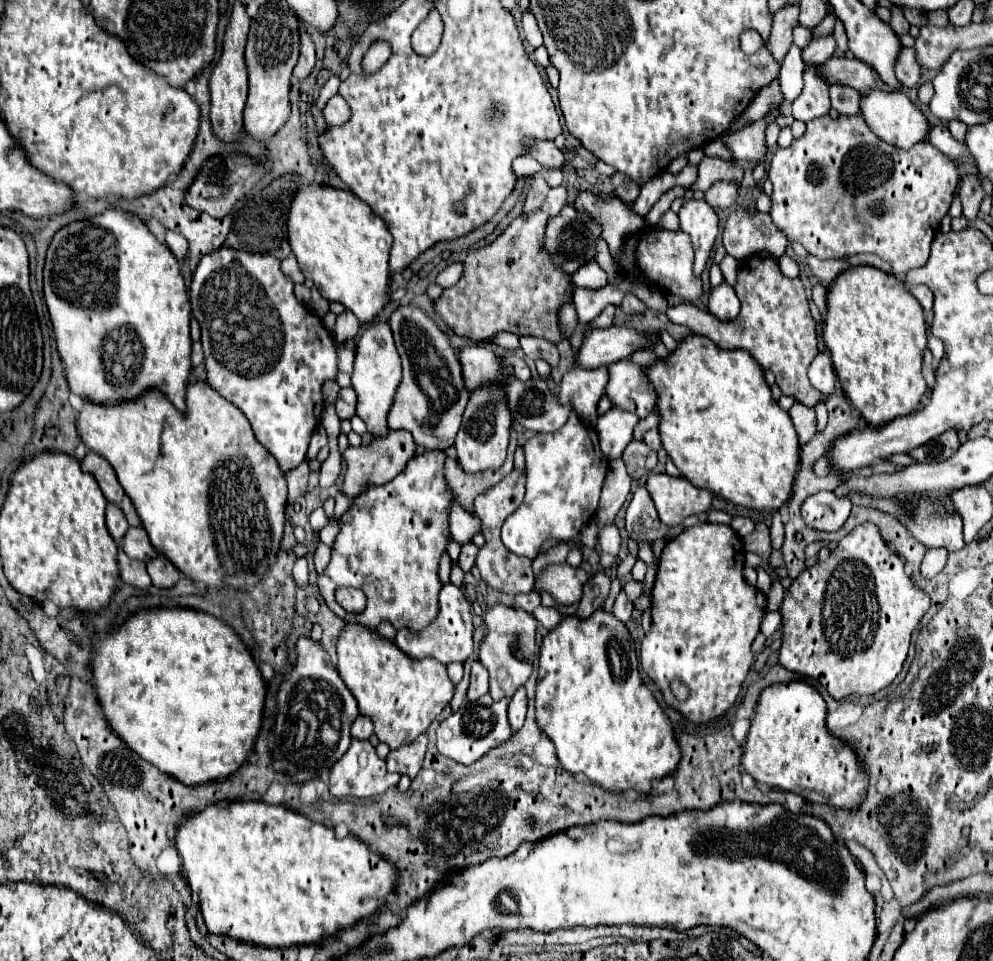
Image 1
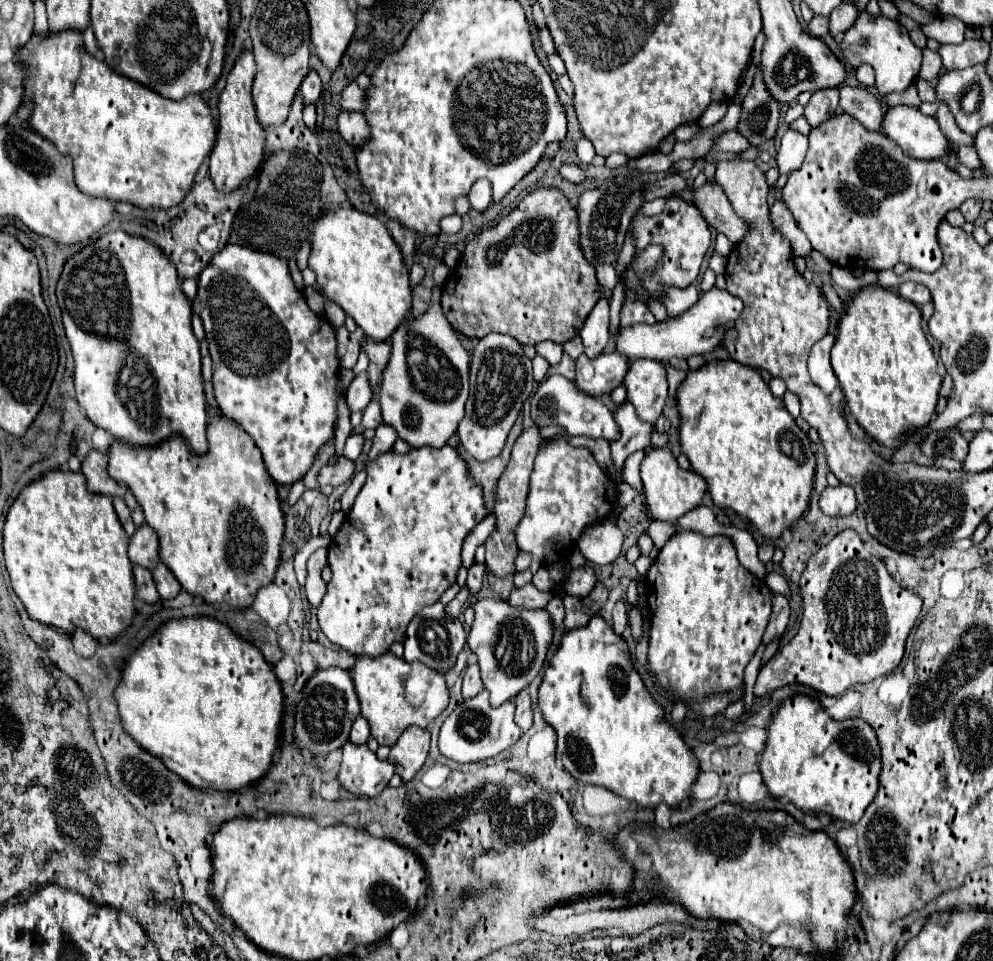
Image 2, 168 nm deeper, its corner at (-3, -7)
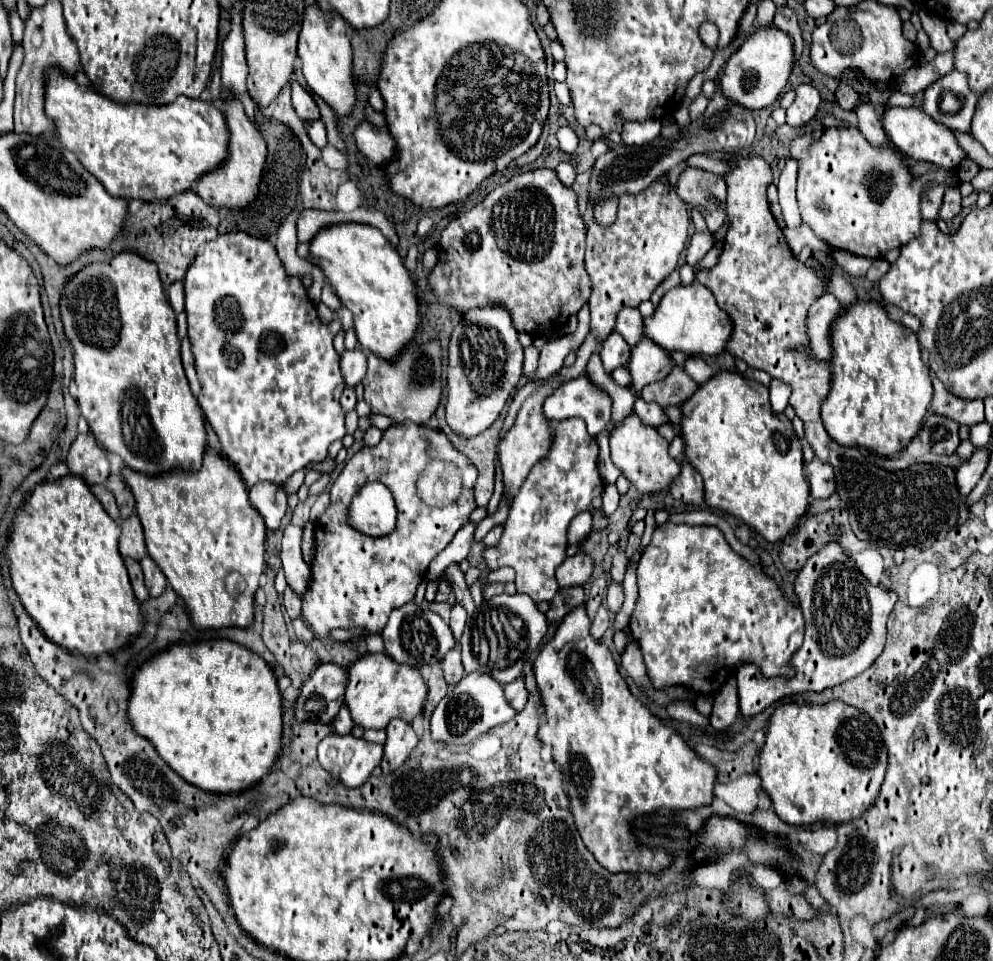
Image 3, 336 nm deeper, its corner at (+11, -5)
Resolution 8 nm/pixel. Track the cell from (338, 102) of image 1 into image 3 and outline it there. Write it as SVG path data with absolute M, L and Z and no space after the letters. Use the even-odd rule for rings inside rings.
M368 122L360 124L354 132L358 150L374 164L382 166L396 158L396 142L392 142L392 134L386 128L372 126Z

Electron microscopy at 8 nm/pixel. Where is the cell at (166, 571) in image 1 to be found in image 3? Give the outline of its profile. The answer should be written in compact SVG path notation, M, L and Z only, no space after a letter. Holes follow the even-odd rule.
M150 556L142 558L142 560L140 560L140 566L142 566L144 578L146 578L146 588L148 588L150 596L152 596L152 598L160 596L160 594L164 592L164 588L166 588L166 578L164 578L162 570L156 566L156 562L154 562Z

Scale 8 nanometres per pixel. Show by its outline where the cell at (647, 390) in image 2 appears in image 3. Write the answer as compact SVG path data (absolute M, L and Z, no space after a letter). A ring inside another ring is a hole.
M642 338L632 348L632 356L628 362L628 370L632 374L630 388L636 394L640 394L640 390L646 384L668 376L672 366L674 366L674 362L672 362L670 352L660 350L660 346L656 346L656 342L648 342L648 338Z

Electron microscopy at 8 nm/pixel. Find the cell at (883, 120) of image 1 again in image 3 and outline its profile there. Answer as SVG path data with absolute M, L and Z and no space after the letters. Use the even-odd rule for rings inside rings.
M908 106L908 108L888 108L882 116L884 130L894 142L894 146L906 154L908 158L930 162L938 168L958 168L958 164L966 158L966 152L958 146L956 136L952 130L948 130L944 124L938 124L932 120L922 108L918 106Z

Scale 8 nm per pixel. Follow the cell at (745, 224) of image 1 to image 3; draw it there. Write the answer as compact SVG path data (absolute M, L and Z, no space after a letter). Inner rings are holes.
M686 168L686 172L678 179L676 192L682 200L686 196L684 202L688 206L696 206L702 212L710 232L716 232L724 224L726 182L722 176L698 168Z

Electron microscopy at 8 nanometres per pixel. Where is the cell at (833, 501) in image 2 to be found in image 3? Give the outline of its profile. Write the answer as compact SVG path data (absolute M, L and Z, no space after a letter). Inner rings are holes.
M814 456L806 464L806 474L808 474L808 482L810 482L810 492L814 498L832 496L832 492L836 490L832 466L828 466L826 462L818 462L818 458Z

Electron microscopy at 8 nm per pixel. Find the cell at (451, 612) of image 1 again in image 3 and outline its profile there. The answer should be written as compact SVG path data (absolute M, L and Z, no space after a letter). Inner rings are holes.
M408 602L402 608L396 608L390 614L388 626L384 626L380 636L384 640L384 648L386 648L388 656L392 656L400 664L408 664L414 668L422 668L424 664L442 662L446 652L456 646L456 638L454 638L450 626L438 614L434 614L430 610L422 610L414 602Z

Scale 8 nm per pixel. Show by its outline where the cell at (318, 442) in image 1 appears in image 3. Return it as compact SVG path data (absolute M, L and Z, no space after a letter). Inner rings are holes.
M258 482L248 490L248 500L254 506L254 510L264 518L268 530L276 530L280 526L280 520L286 512L286 500L288 500L282 486Z

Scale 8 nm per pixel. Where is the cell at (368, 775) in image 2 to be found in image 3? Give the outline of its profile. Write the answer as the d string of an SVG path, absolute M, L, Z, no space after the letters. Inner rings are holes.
M330 734L318 744L318 760L330 772L332 768L340 770L340 780L346 788L362 786L370 772L382 760L382 746L370 744L364 738L354 738L352 734L340 736Z

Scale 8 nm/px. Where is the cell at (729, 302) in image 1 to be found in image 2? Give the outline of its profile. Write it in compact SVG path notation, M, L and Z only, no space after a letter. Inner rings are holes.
M712 288L706 294L700 296L700 300L682 316L666 318L662 322L656 322L652 326L648 324L634 324L628 328L620 328L614 334L614 350L630 360L638 358L650 358L658 362L668 362L670 358L688 358L694 354L706 354L712 352L720 342L728 326L732 328L738 316L742 314L742 300L728 294L726 290Z

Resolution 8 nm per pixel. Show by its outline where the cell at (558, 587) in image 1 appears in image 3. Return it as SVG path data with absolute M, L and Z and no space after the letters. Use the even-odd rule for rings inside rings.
M578 552L578 554L566 558L558 566L558 570L556 570L558 586L560 588L564 588L564 586L582 586L592 576L592 570L594 570L592 556L586 554L586 552Z

